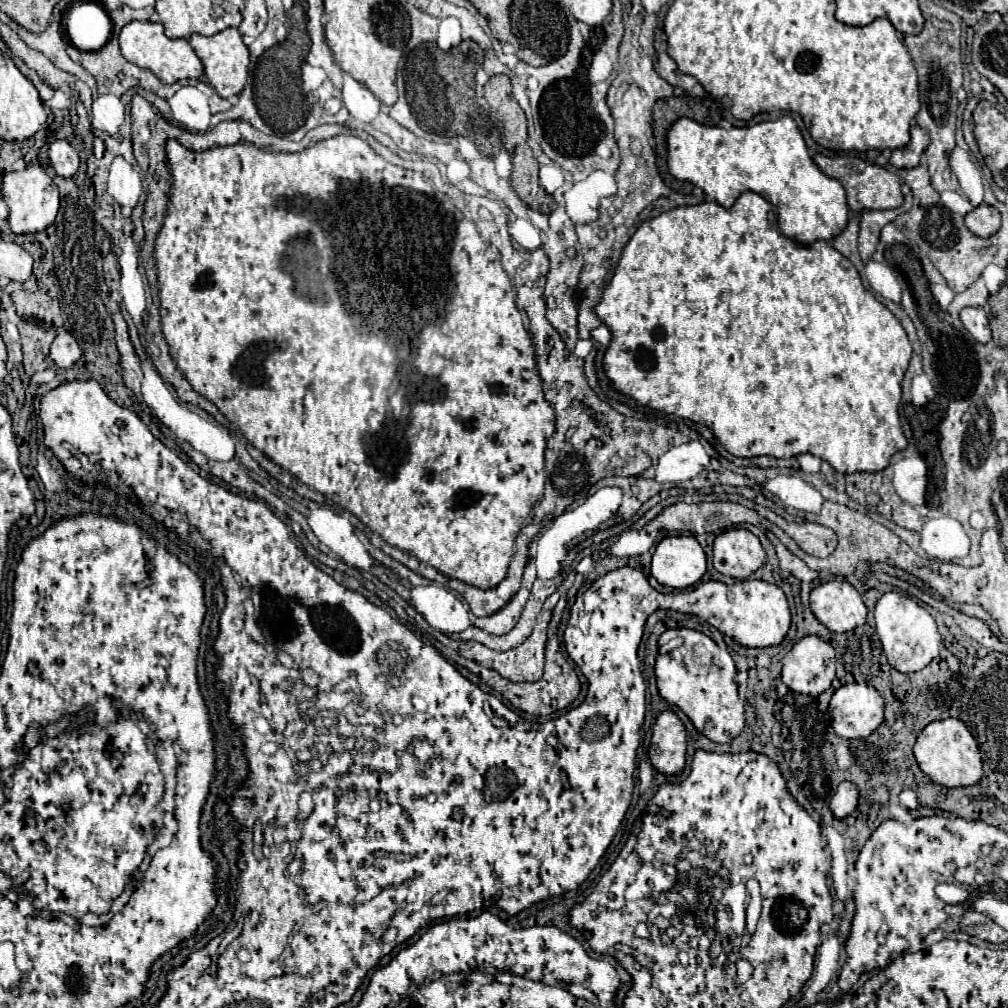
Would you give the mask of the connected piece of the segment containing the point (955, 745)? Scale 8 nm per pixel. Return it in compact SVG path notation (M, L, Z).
M942 719L932 721L918 735L914 745L914 757L920 769L938 785L944 787L968 787L976 785L982 777L982 759L978 751L978 743L968 731L968 727L958 719Z

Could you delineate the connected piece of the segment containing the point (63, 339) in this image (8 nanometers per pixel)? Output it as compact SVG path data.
M62 331L62 333L58 333L56 339L52 341L50 357L52 357L52 361L54 361L58 367L68 369L68 367L72 367L72 365L82 357L82 349L78 347L76 339L74 339L68 331Z

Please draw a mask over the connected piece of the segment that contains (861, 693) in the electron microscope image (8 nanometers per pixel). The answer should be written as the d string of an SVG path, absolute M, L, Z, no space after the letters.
M842 685L828 707L832 729L844 739L868 737L884 721L884 699L868 685Z

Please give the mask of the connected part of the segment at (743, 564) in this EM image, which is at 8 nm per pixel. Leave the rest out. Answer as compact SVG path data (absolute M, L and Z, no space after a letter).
M728 529L714 539L712 565L728 577L746 579L766 563L766 551L748 529Z

